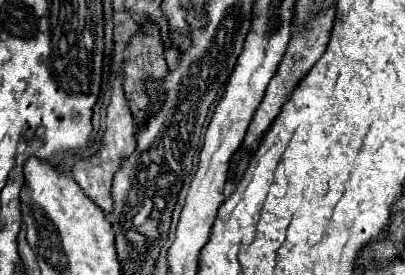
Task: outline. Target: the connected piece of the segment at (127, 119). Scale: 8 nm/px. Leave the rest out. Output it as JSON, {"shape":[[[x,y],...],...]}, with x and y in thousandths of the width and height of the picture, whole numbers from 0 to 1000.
{"shape":[[[299,284],[284,291],[279,305],[279,349],[274,349],[274,378],[264,385],[264,473],[254,495],[254,531],[249,545],[225,567],[220,582],[200,582],[180,604],[180,647],[185,662],[200,676],[200,691],[210,698],[215,720],[225,720],[259,778],[279,771],[284,727],[274,720],[274,676],[279,676],[279,640],[294,618],[294,604],[304,604],[304,582],[333,545],[333,444],[328,422],[319,407],[319,371],[304,342],[304,313],[299,313]]]}

